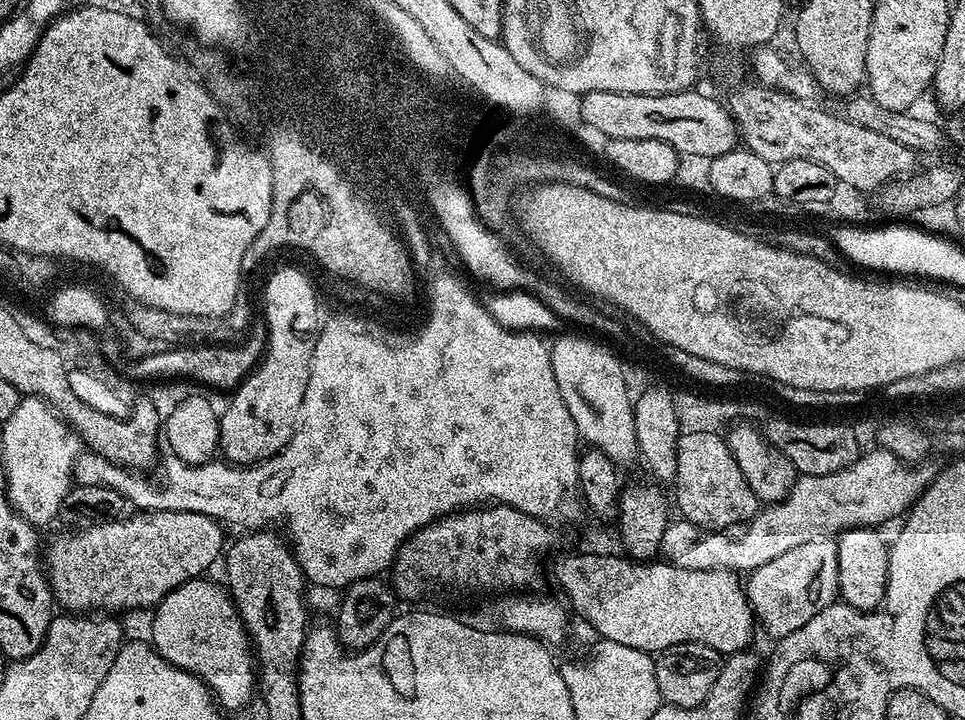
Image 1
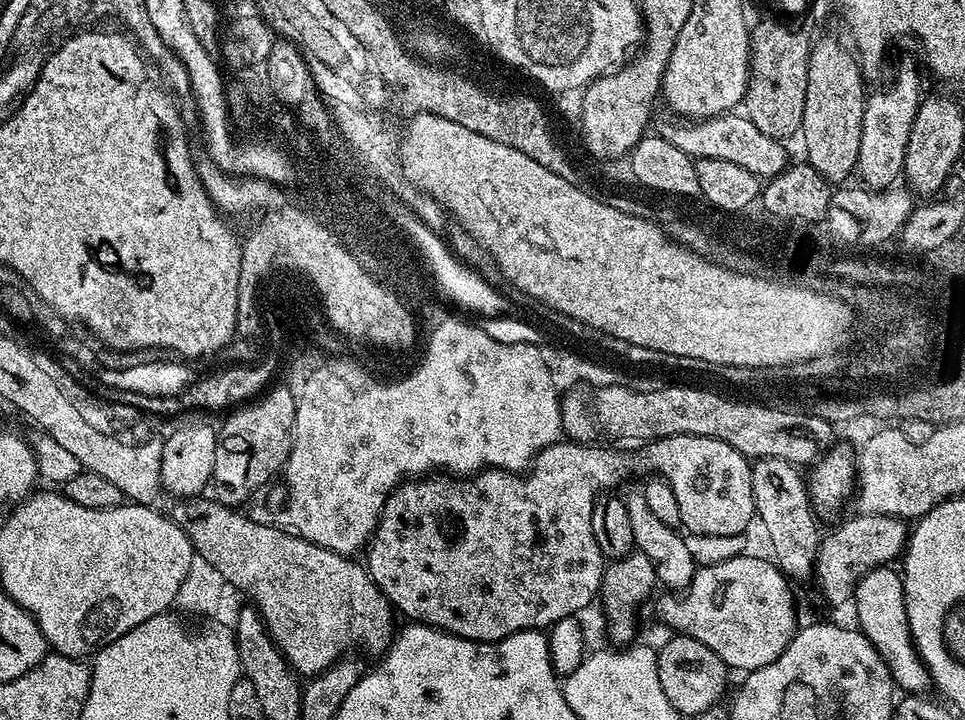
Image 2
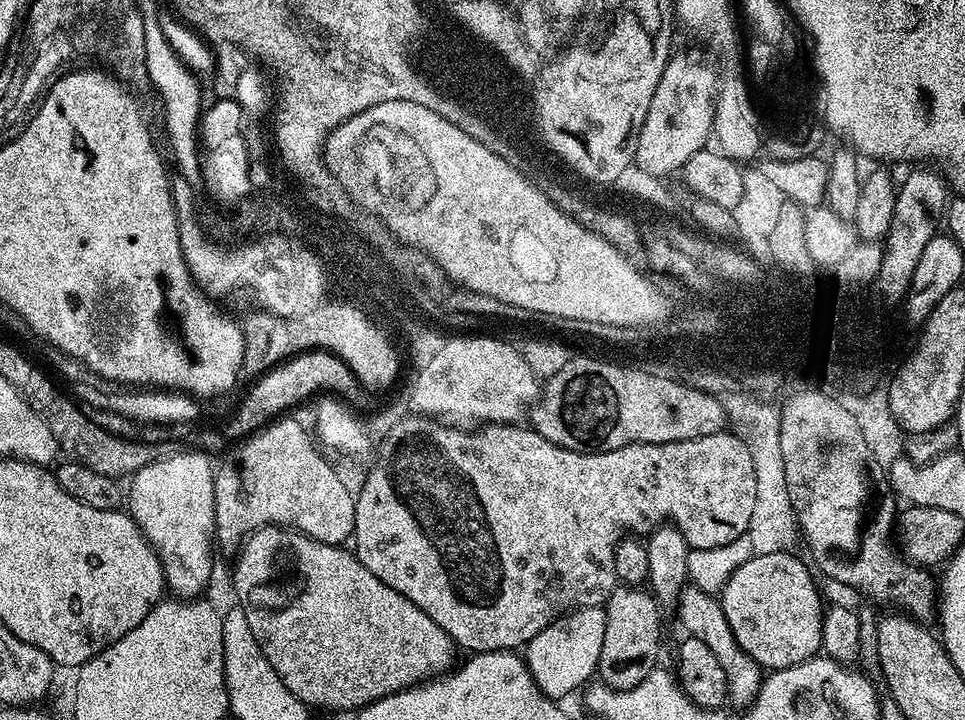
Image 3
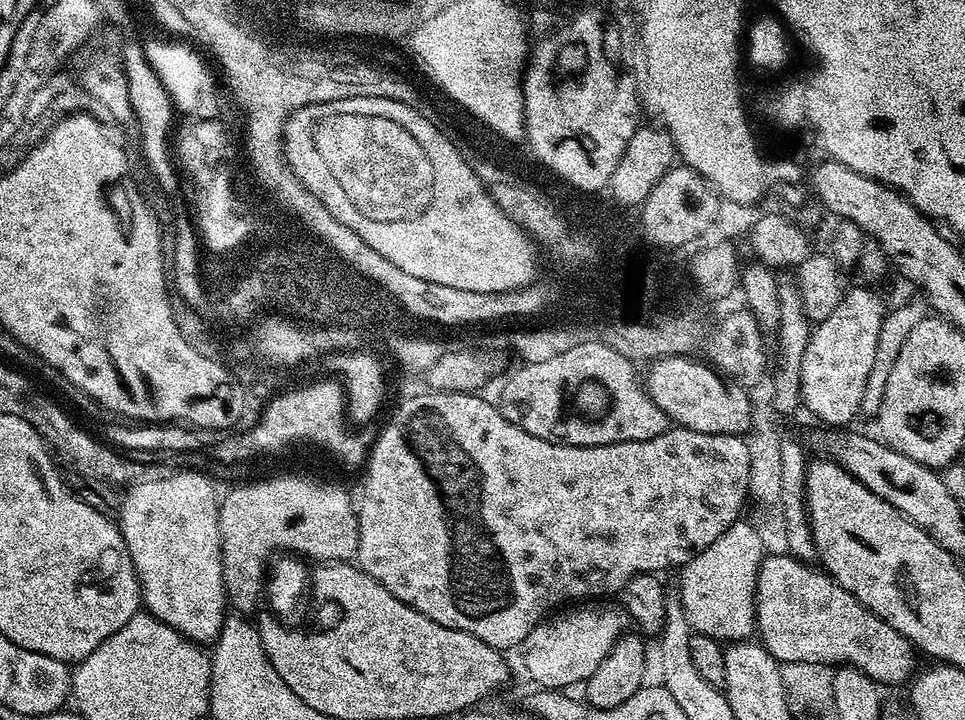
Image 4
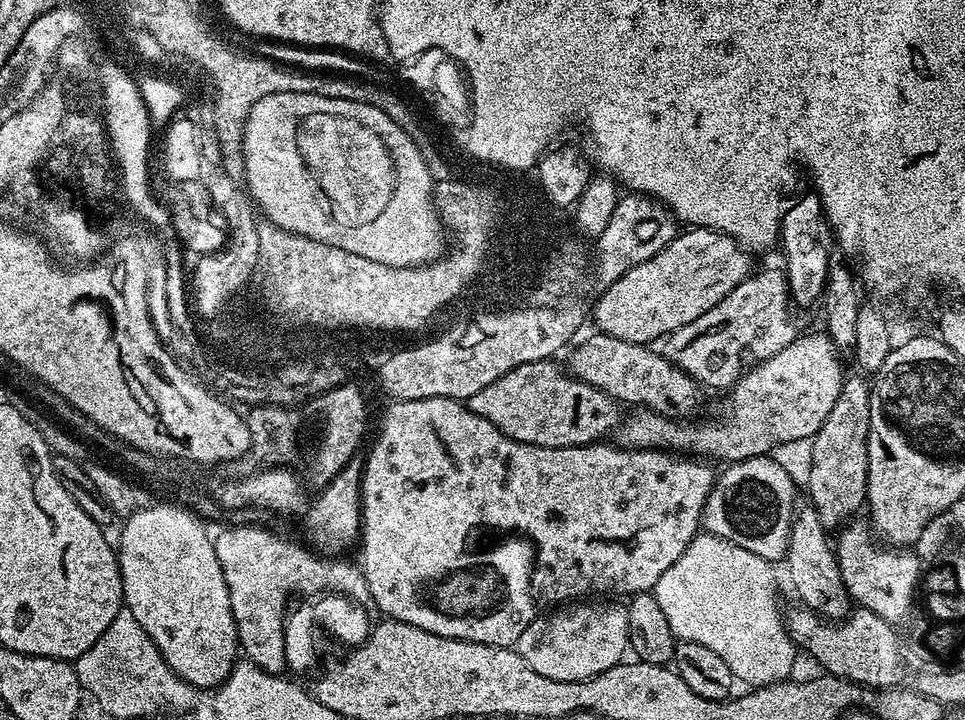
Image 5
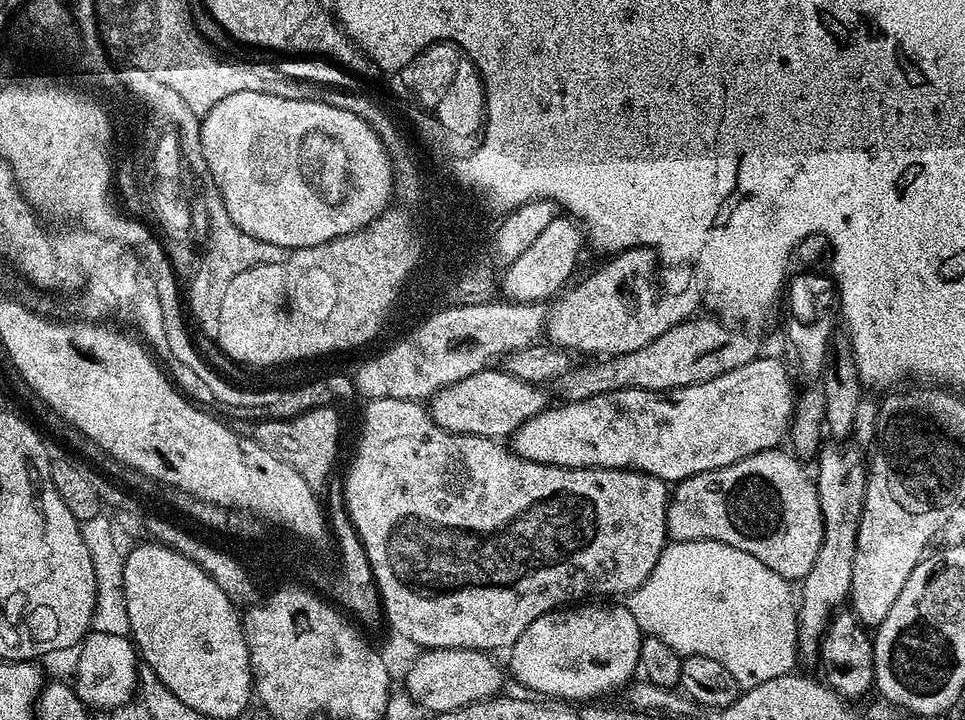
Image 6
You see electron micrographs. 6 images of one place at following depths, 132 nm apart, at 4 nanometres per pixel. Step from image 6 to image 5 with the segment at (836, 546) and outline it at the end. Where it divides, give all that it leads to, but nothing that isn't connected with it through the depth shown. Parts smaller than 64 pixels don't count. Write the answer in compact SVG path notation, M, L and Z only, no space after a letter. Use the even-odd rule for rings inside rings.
M849 375L838 394L838 402L834 402L834 410L826 414L826 422L812 437L814 456L809 482L806 485L807 499L816 509L818 518L822 518L824 527L828 530L843 526L861 511L868 495L868 435L870 434L870 394L872 385L863 375Z

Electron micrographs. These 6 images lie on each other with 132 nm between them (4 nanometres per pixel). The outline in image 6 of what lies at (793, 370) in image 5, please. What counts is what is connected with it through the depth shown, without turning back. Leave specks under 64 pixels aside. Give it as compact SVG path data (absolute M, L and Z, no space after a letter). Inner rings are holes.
M760 354L718 378L685 388L672 388L668 392L627 388L585 400L557 403L557 408L549 406L524 422L510 437L510 447L530 462L563 468L633 468L665 482L679 482L777 447L780 439L783 441L788 435L796 398L794 380L785 361L783 364L772 356Z

